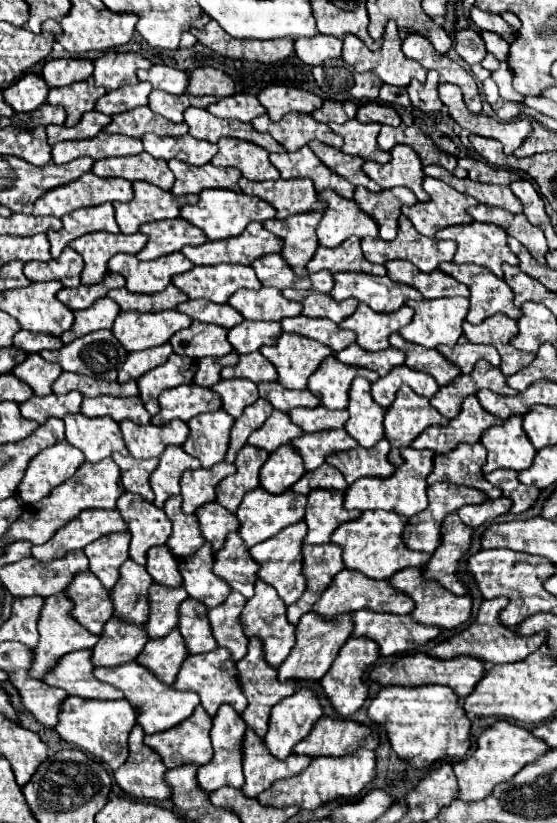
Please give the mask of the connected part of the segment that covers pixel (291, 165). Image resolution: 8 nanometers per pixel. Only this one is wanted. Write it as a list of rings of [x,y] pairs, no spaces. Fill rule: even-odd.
[[[303,146],[297,152],[271,154],[271,164],[281,172],[281,178],[311,178],[315,182],[317,192],[323,188],[333,188],[345,198],[353,198],[355,186],[345,178],[333,174],[313,152],[309,146]]]

